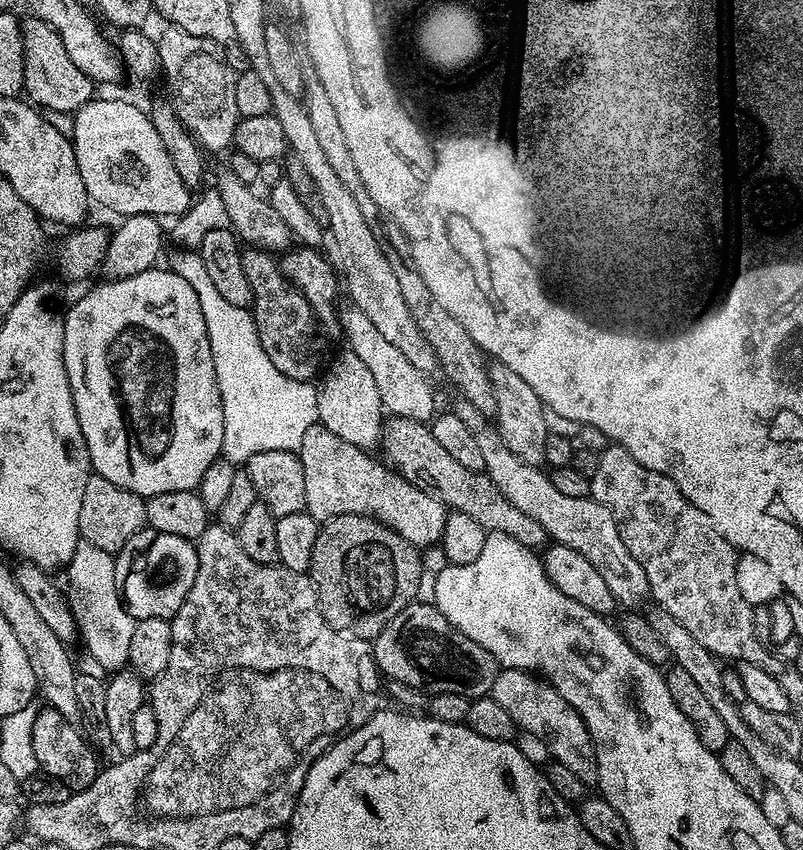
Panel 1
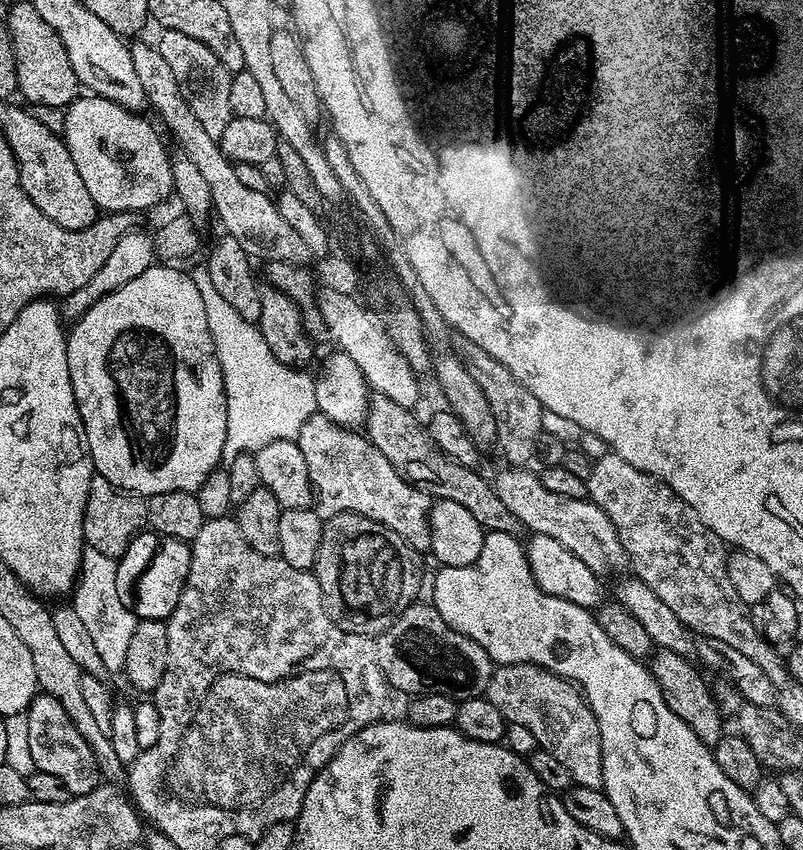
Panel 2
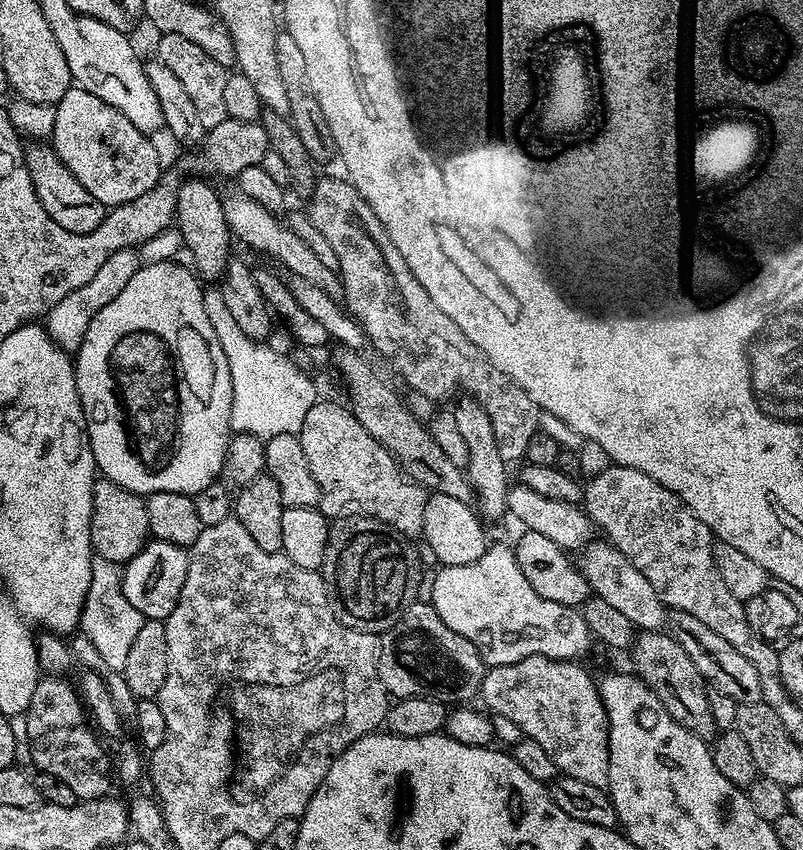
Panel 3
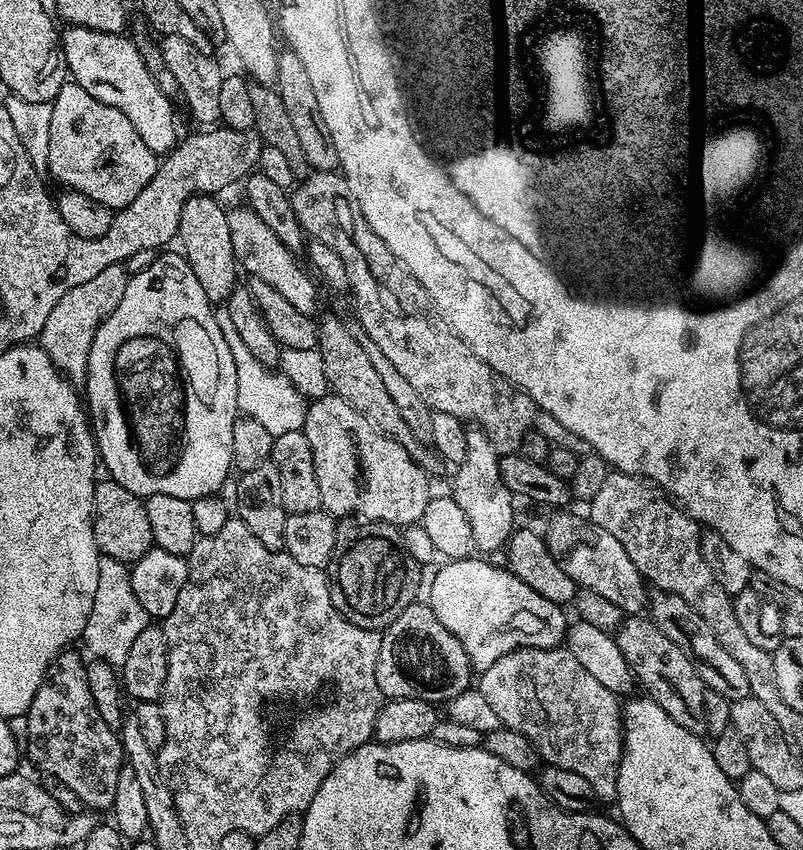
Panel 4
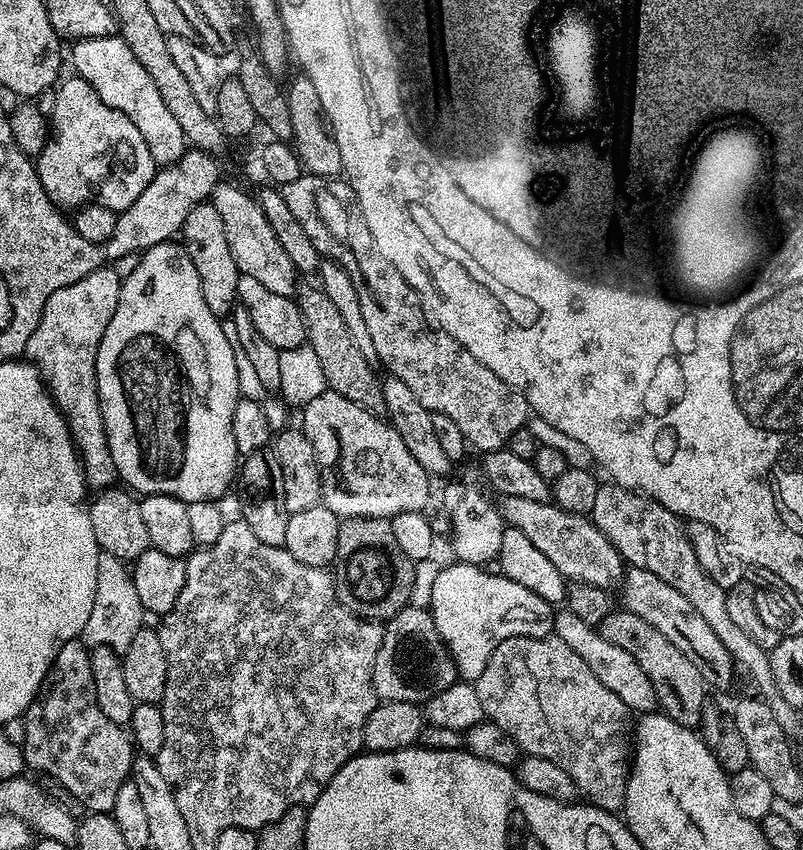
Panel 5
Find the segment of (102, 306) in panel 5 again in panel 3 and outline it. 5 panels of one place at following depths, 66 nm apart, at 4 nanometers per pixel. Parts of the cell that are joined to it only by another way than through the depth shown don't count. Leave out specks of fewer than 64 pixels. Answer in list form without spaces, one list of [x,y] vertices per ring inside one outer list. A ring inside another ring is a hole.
[[[123,248],[110,254],[110,258],[106,258],[105,264],[98,269],[98,274],[94,274],[94,278],[90,278],[86,286],[78,286],[78,290],[66,294],[66,298],[62,298],[62,302],[55,304],[46,314],[49,338],[64,352],[75,354],[82,346],[82,338],[86,338],[86,330],[90,327],[90,322],[94,322],[94,314],[98,314],[102,306],[114,302],[114,298],[122,294],[126,282],[134,278],[134,274],[141,266],[140,259],[133,249]]]

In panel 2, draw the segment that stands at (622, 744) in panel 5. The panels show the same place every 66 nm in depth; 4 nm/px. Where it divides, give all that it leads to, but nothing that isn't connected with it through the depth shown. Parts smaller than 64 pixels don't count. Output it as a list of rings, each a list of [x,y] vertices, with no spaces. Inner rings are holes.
[[[502,664],[493,671],[486,695],[498,710],[502,710],[509,724],[526,726],[539,747],[563,762],[576,784],[603,789],[598,718],[592,713],[583,692],[572,681],[547,672],[537,664]]]

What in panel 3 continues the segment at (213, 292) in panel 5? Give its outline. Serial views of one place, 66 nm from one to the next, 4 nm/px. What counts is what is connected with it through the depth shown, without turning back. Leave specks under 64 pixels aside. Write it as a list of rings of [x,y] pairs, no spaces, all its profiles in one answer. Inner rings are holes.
[[[185,179],[178,190],[174,224],[180,231],[183,247],[192,255],[190,264],[197,277],[204,282],[219,281],[228,269],[228,261],[233,255],[232,244],[234,245],[232,231],[226,222],[222,196],[204,180]]]

